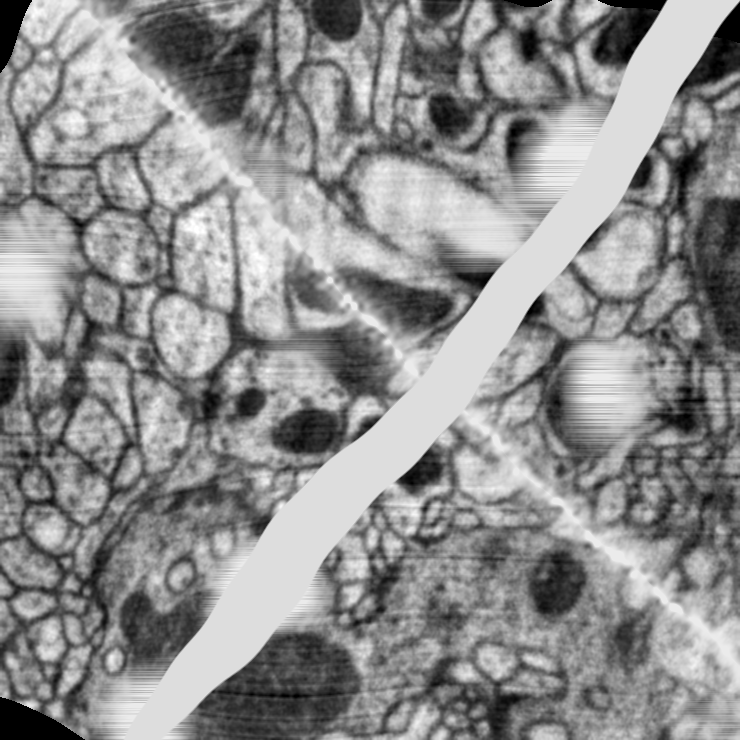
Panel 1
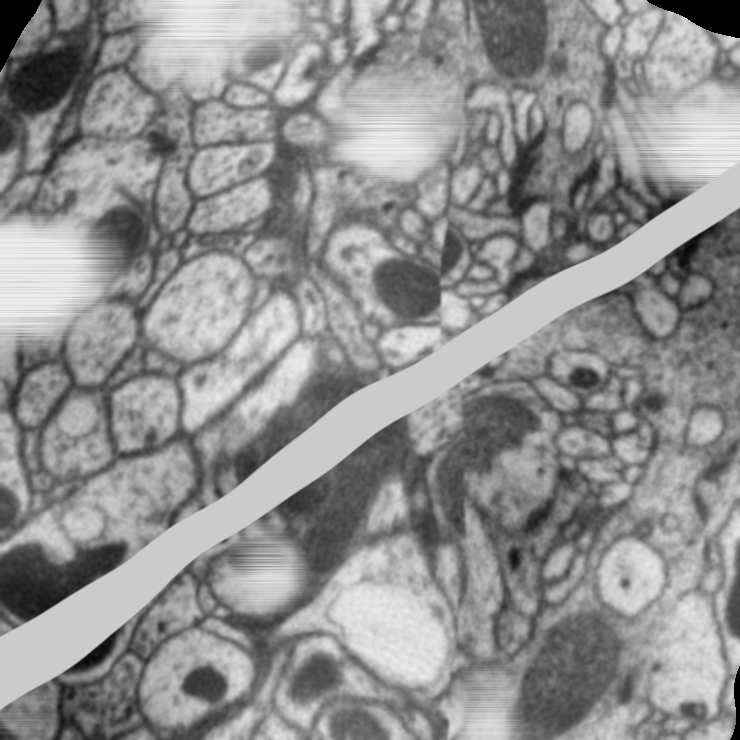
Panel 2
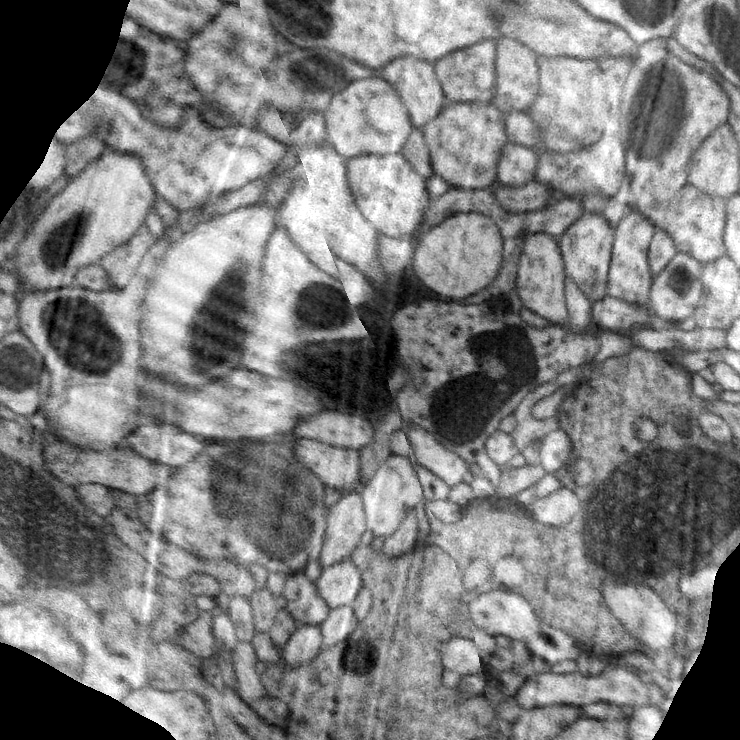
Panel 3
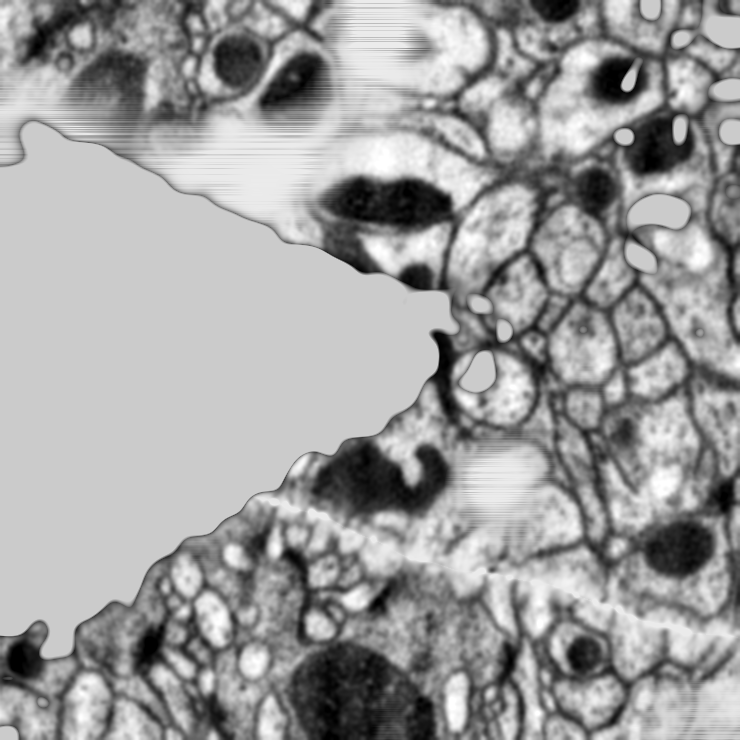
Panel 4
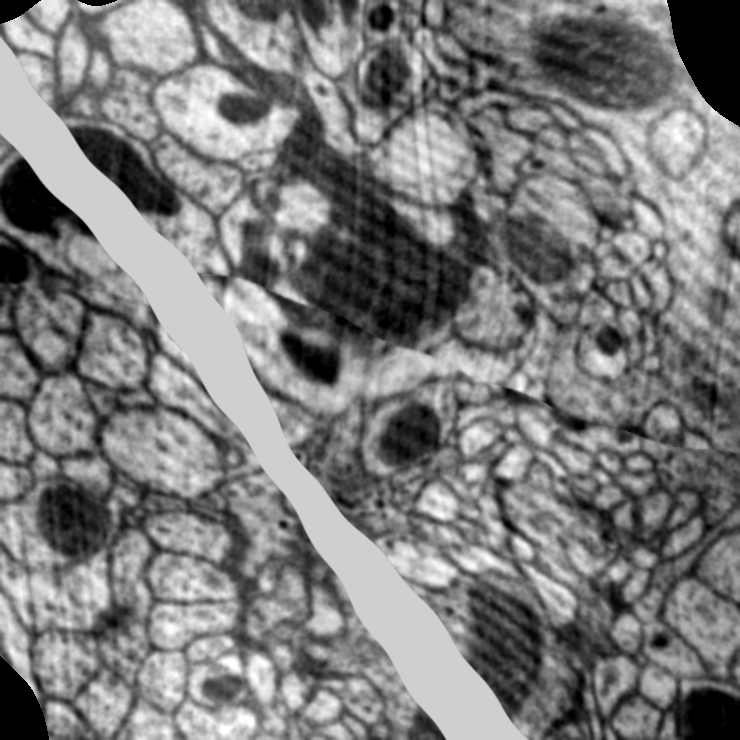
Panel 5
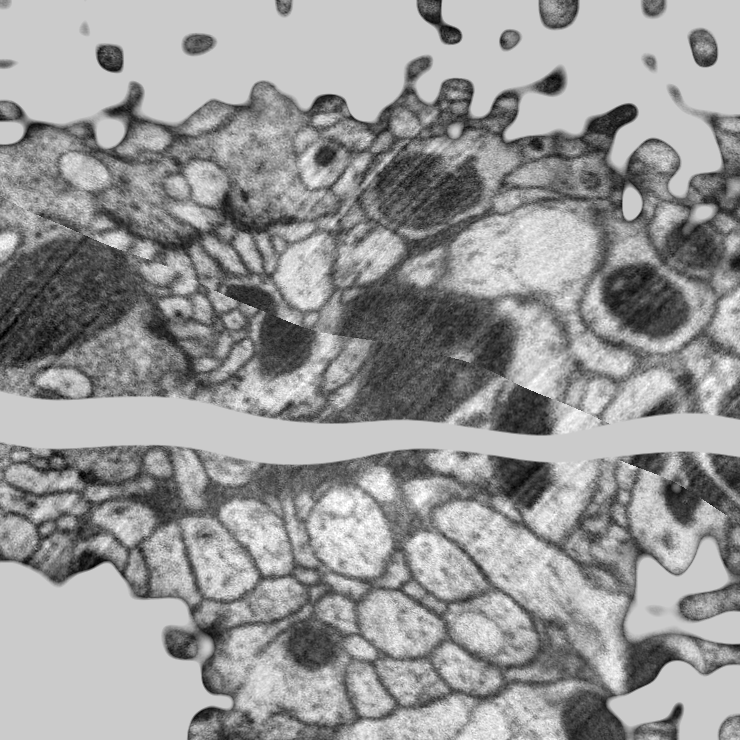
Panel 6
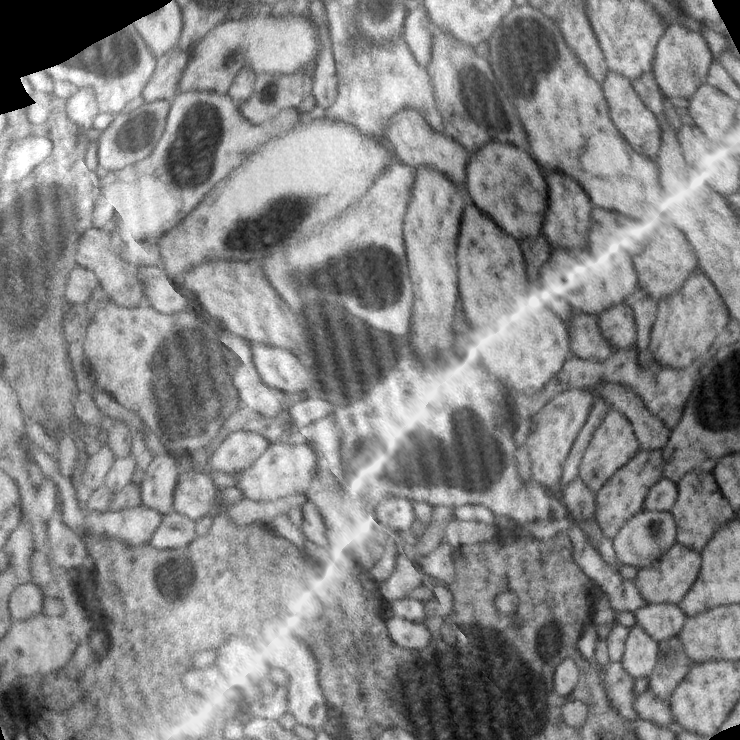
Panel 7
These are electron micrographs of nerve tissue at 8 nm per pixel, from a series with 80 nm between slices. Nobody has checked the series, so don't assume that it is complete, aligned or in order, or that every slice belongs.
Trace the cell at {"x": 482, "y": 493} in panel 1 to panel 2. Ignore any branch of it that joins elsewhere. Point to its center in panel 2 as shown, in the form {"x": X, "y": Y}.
{"x": 431, "y": 343}

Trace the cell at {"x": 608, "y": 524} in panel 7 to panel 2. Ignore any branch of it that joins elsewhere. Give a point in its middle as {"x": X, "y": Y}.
{"x": 212, "y": 121}

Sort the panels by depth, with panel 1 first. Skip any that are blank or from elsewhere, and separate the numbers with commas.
1, 7, 3, 4, 6, 2, 5

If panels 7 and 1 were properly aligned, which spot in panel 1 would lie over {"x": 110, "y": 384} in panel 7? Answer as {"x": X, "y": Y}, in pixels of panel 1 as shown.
{"x": 650, "y": 403}

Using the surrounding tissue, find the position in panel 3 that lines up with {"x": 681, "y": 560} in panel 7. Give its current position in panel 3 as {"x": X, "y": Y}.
{"x": 720, "y": 281}

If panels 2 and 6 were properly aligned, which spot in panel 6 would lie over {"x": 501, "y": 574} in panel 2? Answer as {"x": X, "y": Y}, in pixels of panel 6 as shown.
{"x": 537, "y": 160}

